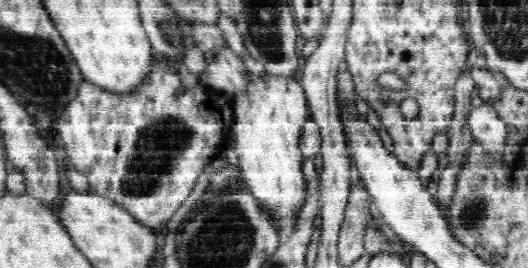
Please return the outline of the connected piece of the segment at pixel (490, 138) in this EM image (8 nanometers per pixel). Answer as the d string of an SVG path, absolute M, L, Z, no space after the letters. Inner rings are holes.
M487 102L470 110L467 123L468 128L472 131L471 135L484 145L498 162L502 158L501 152L508 136L506 123Z

